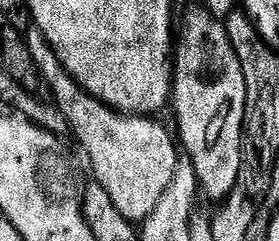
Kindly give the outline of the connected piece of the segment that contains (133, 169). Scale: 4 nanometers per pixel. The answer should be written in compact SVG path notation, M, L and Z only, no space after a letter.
M35 25L29 26L26 32L30 57L34 57L34 65L40 70L43 86L48 86L51 102L56 104L62 113L66 113L66 121L70 128L71 138L80 142L88 163L92 166L95 182L110 193L110 201L114 201L118 213L134 224L143 224L150 213L154 213L154 205L162 199L166 185L176 172L178 162L178 143L173 132L159 123L159 118L142 115L125 114L95 99L58 61L58 53L50 45L50 41Z

